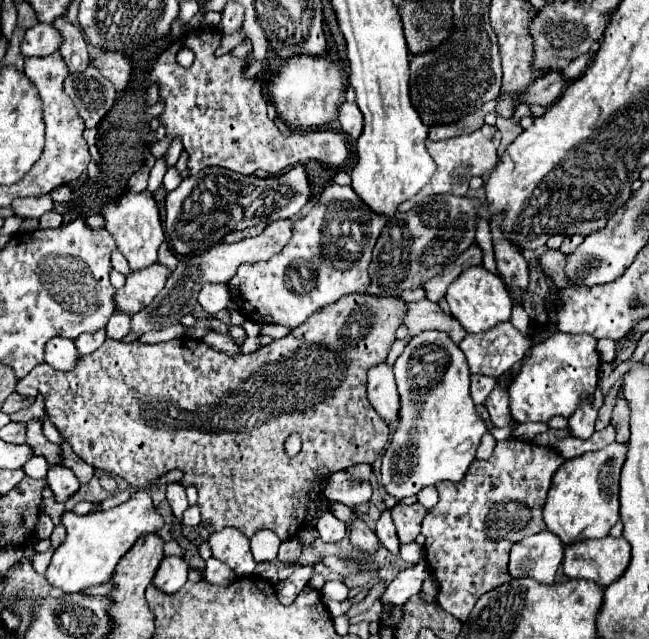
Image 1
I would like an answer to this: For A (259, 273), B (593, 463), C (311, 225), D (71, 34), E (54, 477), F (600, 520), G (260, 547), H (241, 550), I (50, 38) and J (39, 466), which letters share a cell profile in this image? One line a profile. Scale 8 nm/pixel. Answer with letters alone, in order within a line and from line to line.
A C
B F
D
E
G
H
I
J

